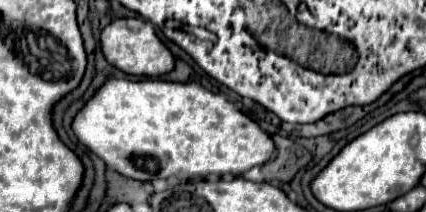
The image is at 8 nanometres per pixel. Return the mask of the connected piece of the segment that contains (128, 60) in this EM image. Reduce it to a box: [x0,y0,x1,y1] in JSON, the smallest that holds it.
[100,18,174,78]

